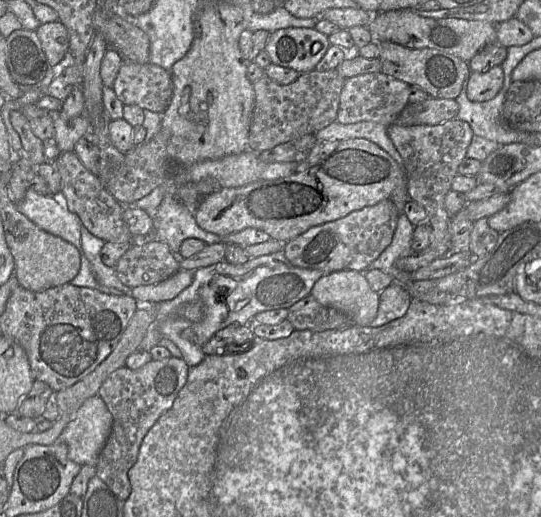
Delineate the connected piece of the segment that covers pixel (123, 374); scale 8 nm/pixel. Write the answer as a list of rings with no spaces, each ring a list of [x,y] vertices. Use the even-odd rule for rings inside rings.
[[[171,356],[152,360],[138,369],[126,366],[116,369],[104,381],[98,391],[110,411],[113,423],[111,433],[96,462],[99,477],[120,499],[131,493],[129,469],[135,464],[141,442],[156,420],[172,406],[188,376],[189,366],[182,358]]]

